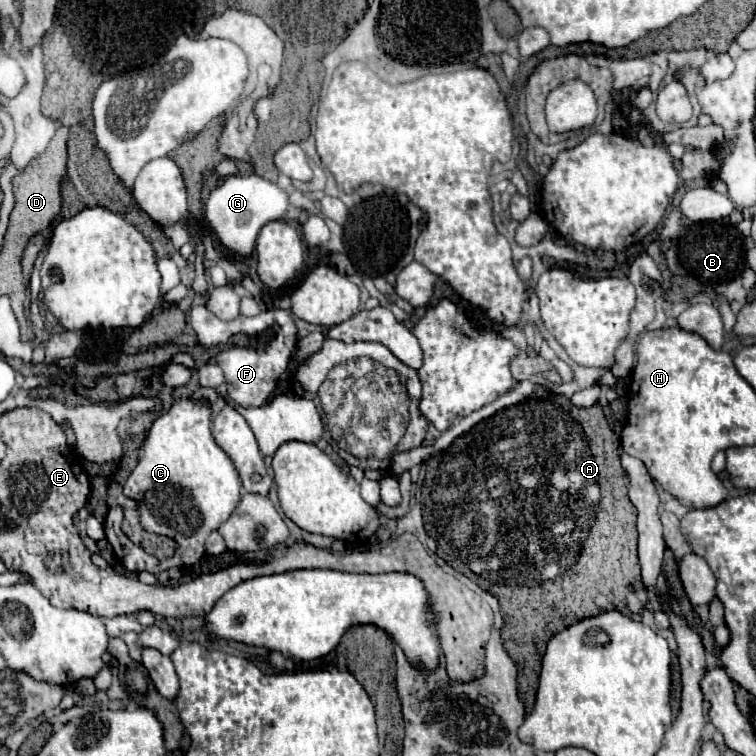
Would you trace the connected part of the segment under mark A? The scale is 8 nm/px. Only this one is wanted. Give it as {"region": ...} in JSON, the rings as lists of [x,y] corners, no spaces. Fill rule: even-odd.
{"region":[[[536,386],[536,392],[528,400],[524,400],[524,402],[520,402],[516,406],[504,408],[502,412],[496,412],[494,416],[486,418],[484,422],[476,424],[464,436],[460,436],[450,448],[446,448],[446,450],[430,456],[430,460],[426,462],[426,466],[428,466],[426,478],[424,478],[424,484],[422,484],[422,514],[426,518],[426,530],[428,530],[428,534],[434,536],[434,540],[438,542],[436,554],[442,560],[446,560],[460,574],[462,574],[462,566],[466,566],[464,576],[468,576],[472,582],[476,582],[486,592],[494,594],[498,598],[498,602],[500,602],[502,616],[504,616],[502,642],[504,642],[506,652],[510,654],[510,658],[514,658],[514,662],[518,666],[520,696],[526,702],[524,706],[526,706],[528,714],[534,708],[532,696],[534,696],[536,686],[538,686],[536,680],[538,680],[538,674],[540,674],[546,642],[554,634],[558,634],[564,628],[572,626],[574,622],[578,622],[582,618],[596,616],[596,614],[606,612],[606,610],[620,610],[620,612],[636,618],[636,614],[630,610],[628,596],[632,594],[632,590],[646,592],[646,588],[640,586],[642,584],[640,562],[638,562],[638,556],[636,556],[636,540],[638,540],[636,514],[638,514],[638,510],[634,506],[624,506],[624,500],[628,498],[628,484],[630,484],[630,480],[628,480],[628,474],[620,466],[620,456],[618,456],[620,438],[608,426],[608,420],[604,416],[604,410],[602,410],[600,402],[596,402],[590,408],[578,408],[570,400],[566,400],[566,396],[560,396],[560,404],[558,404],[556,398],[548,398],[546,392],[550,392],[550,390],[546,390],[544,386]],[[428,490],[430,490],[434,506],[428,506]]]}

